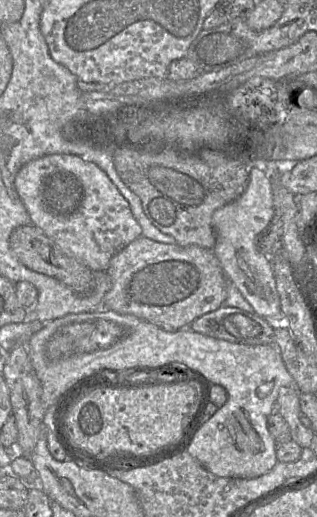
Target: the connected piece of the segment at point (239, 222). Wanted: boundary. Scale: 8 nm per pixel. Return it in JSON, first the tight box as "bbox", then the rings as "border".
{"bbox":[212,158,286,329],"border":[[[251,158],[249,183],[244,193],[235,201],[217,209],[212,216],[212,227],[216,239],[212,251],[219,260],[228,281],[232,282],[242,296],[251,304],[255,314],[265,318],[276,329],[279,326],[286,325],[280,308],[280,298],[276,289],[275,278],[269,259],[256,249],[256,238],[267,228],[274,216],[272,179],[269,172],[252,165],[255,161],[256,158]]]}

